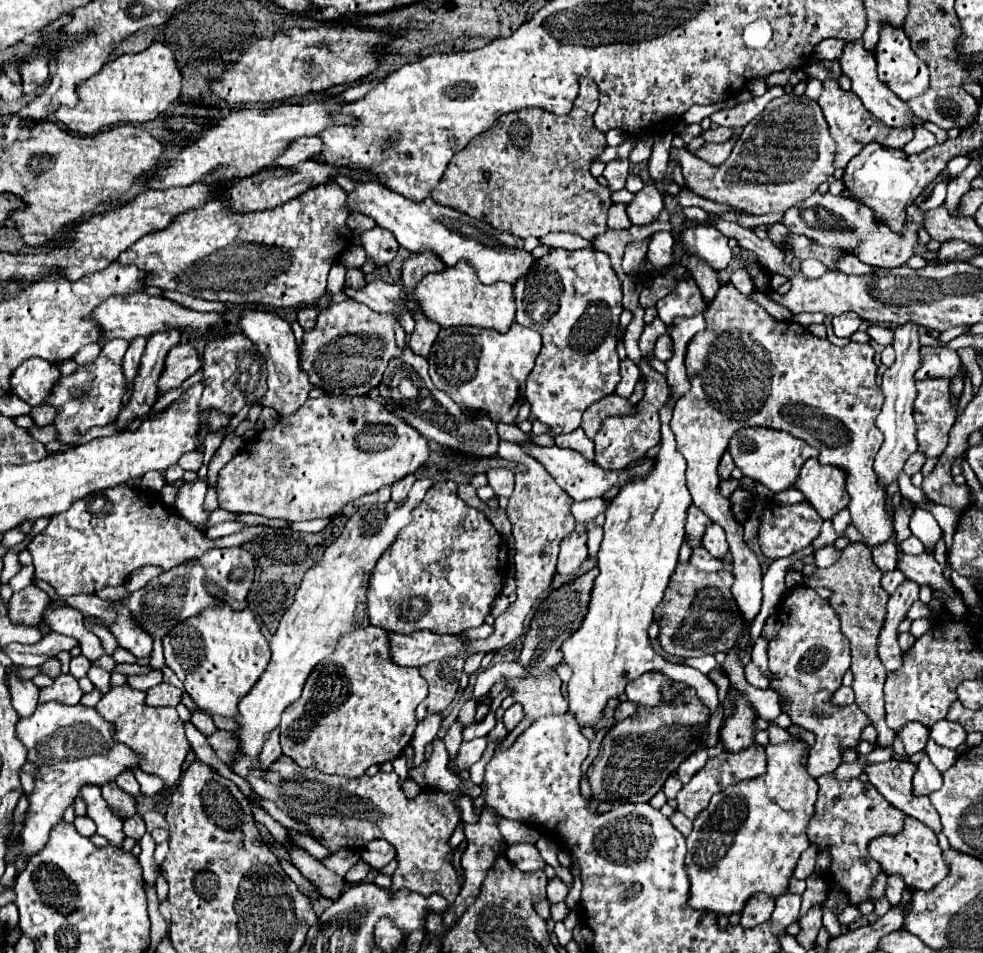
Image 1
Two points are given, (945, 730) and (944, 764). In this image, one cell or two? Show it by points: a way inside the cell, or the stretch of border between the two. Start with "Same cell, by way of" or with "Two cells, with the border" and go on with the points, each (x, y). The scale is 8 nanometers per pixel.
Two cells, with the border (930, 738), (933, 741), (935, 741), (937, 745), (941, 745), (941, 747), (947, 747), (947, 749), (957, 750)

